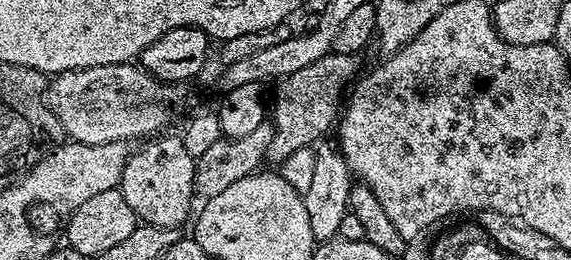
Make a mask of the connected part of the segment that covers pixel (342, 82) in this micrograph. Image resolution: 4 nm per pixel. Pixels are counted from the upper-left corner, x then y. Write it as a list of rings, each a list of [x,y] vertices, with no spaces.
[[[331,52],[320,56],[316,64],[308,64],[308,68],[300,68],[300,72],[292,72],[292,76],[283,78],[277,83],[278,91],[274,94],[274,106],[272,102],[274,131],[272,144],[268,144],[266,153],[267,163],[284,164],[289,158],[321,143],[325,139],[322,137],[329,130],[331,133],[340,114],[340,106],[337,106],[337,102],[343,101],[348,87],[359,77],[358,61],[355,55]]]

